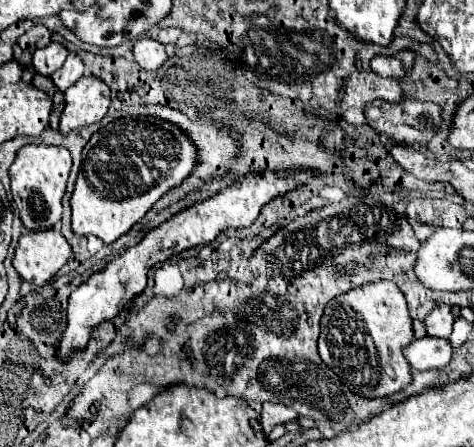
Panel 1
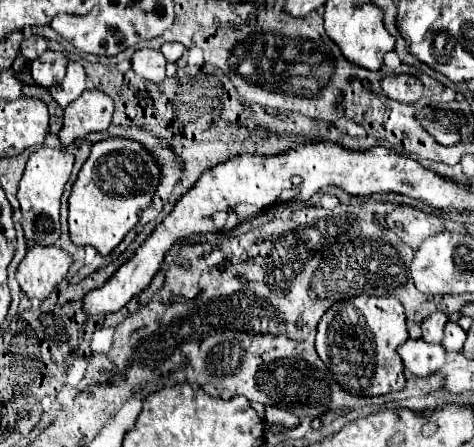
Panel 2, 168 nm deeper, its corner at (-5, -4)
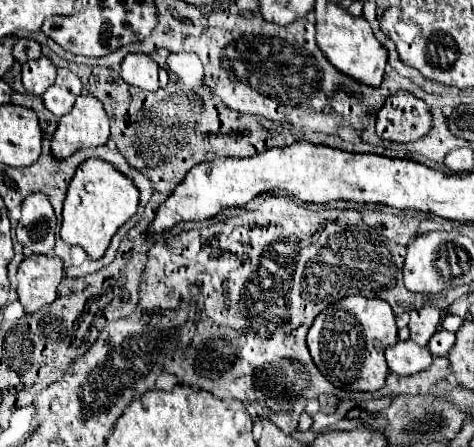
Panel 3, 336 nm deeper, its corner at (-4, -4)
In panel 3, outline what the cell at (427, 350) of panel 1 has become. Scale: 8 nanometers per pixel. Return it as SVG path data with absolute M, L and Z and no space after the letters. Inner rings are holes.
M407 340L407 342L397 342L395 346L389 346L385 350L387 366L389 372L393 374L415 374L431 366L431 354L429 350L421 348L419 344Z

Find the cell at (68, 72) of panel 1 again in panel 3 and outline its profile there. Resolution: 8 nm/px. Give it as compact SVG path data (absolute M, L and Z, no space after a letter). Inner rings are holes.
M59 68L55 82L47 88L47 92L41 98L43 98L45 108L53 116L61 118L63 114L67 114L71 110L73 102L77 100L77 96L81 92L83 92L81 80L73 72L69 72L67 68Z

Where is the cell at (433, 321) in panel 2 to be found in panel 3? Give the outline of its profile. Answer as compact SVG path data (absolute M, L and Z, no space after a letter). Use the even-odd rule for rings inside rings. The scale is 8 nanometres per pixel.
M425 304L419 310L409 312L409 332L411 340L417 342L419 346L427 346L431 336L437 332L439 322L441 322L441 310L437 306Z

